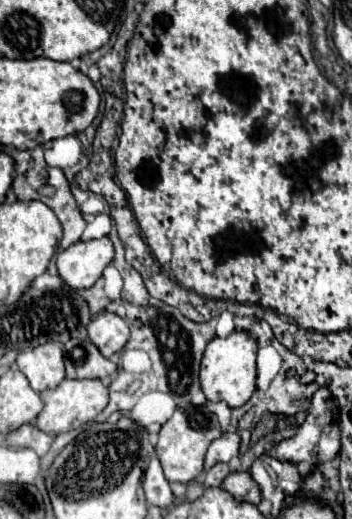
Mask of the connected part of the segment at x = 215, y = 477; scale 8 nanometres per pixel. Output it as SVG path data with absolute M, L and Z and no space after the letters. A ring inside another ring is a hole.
M216 464L212 466L206 476L204 476L204 488L210 488L210 486L220 486L222 480L230 474L230 468L228 464Z

